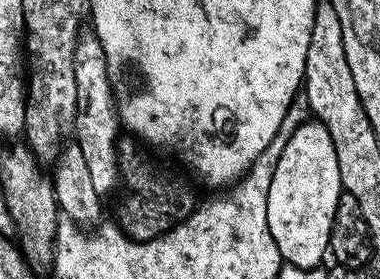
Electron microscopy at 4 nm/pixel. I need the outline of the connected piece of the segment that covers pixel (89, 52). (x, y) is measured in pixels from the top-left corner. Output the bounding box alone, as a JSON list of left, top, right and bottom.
[73,32,121,195]

